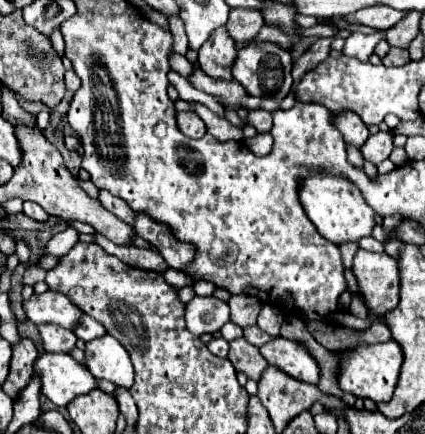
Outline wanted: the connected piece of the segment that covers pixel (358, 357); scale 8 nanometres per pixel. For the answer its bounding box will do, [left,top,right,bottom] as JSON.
[339,340,403,402]

